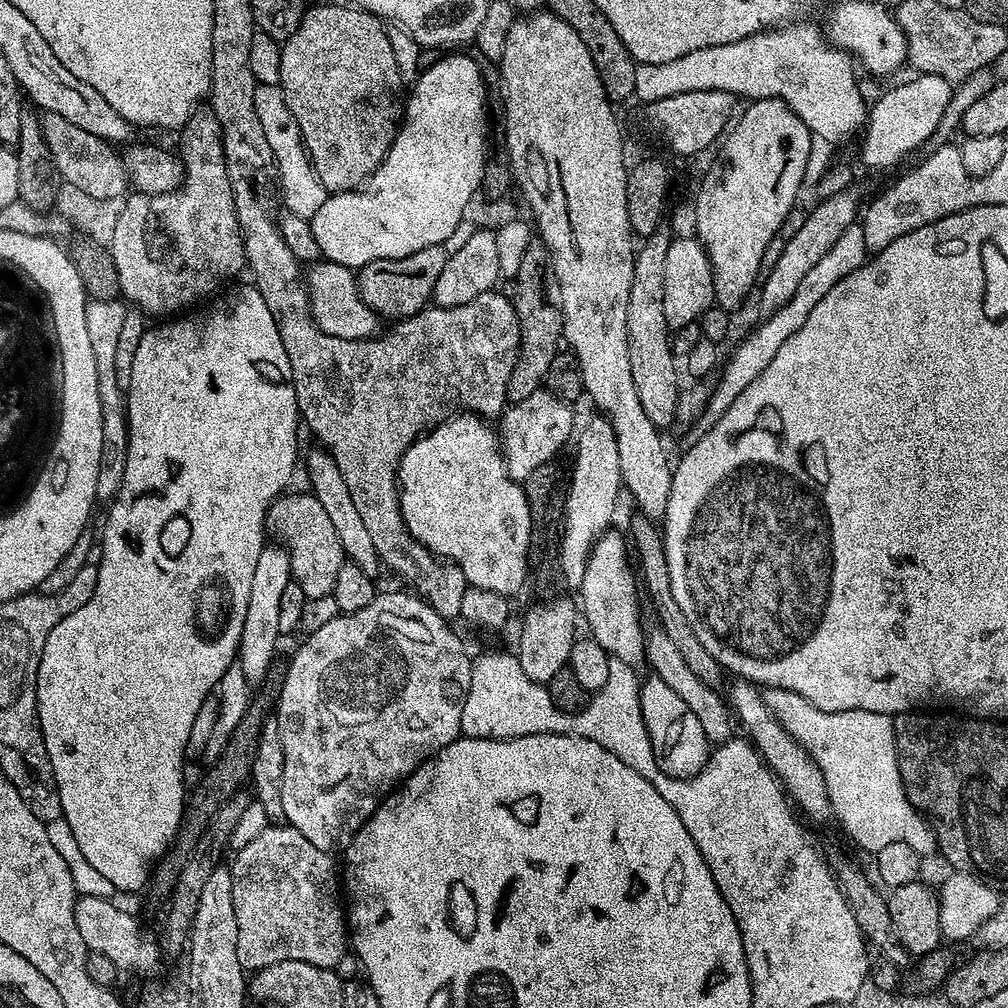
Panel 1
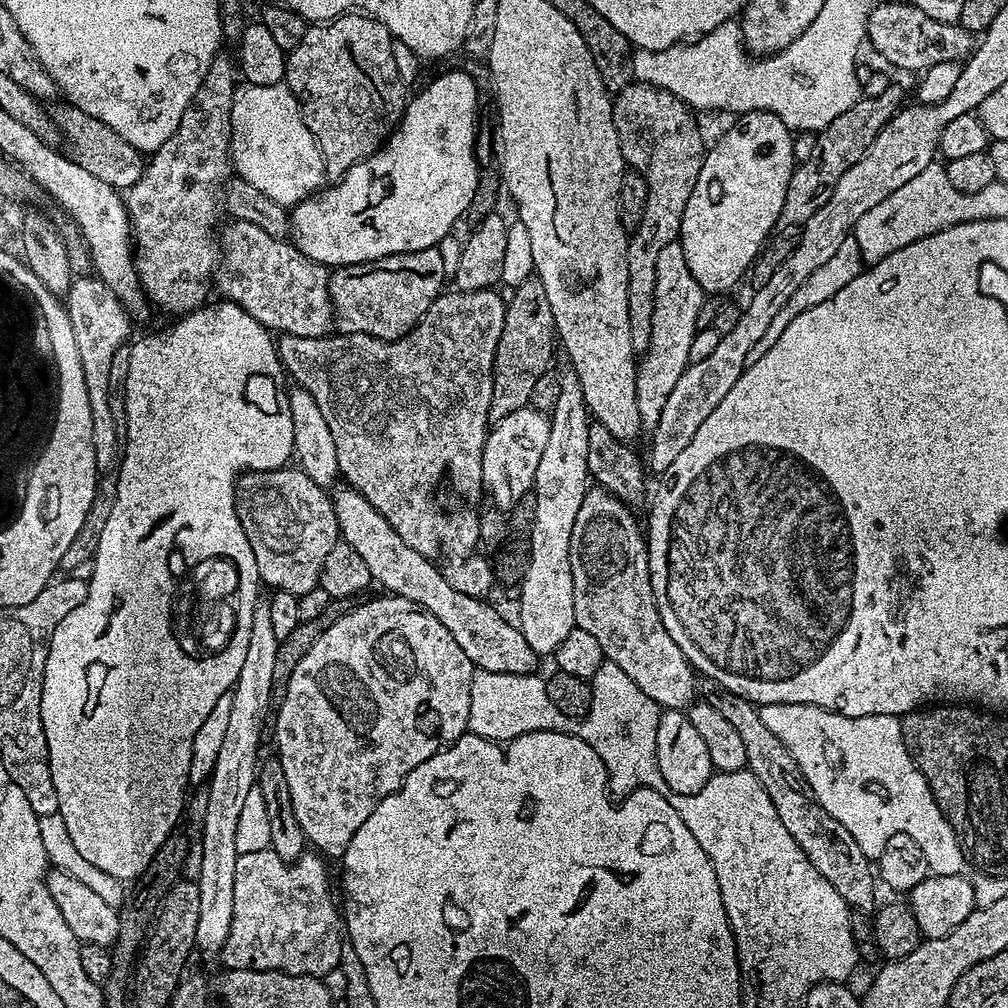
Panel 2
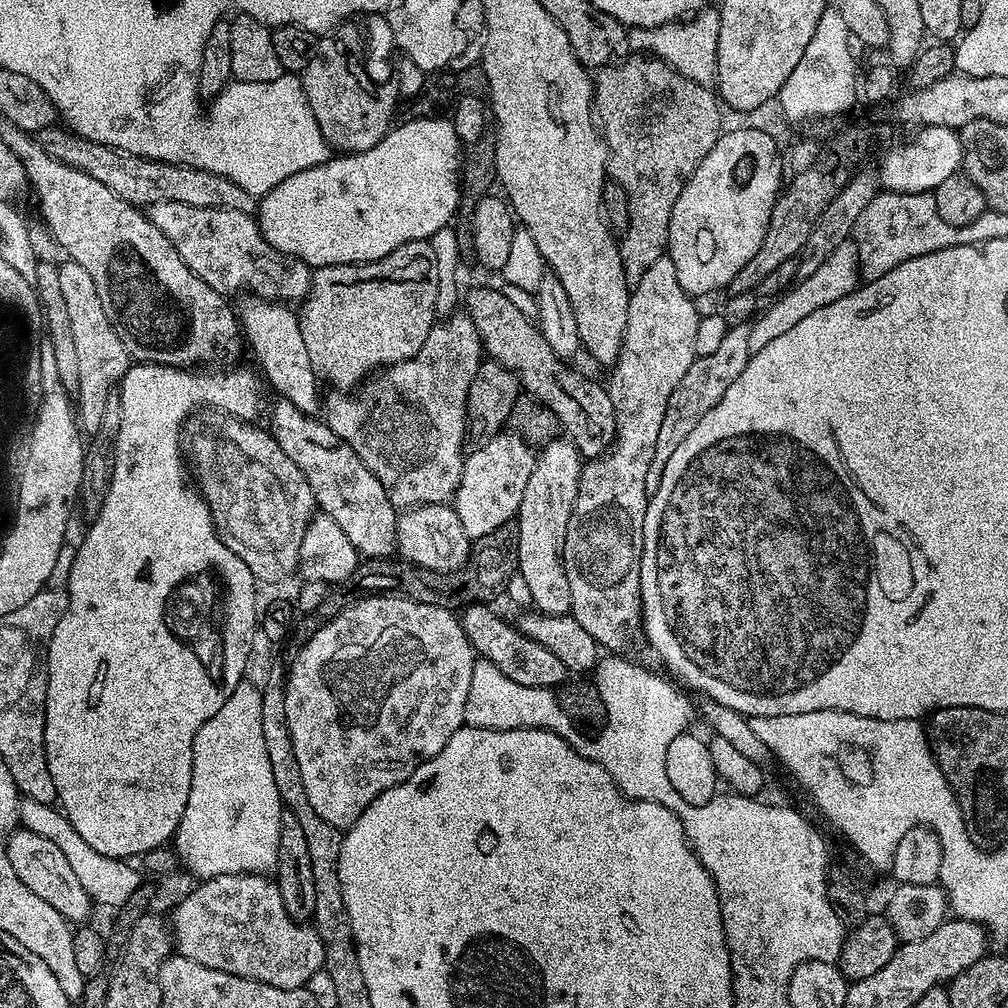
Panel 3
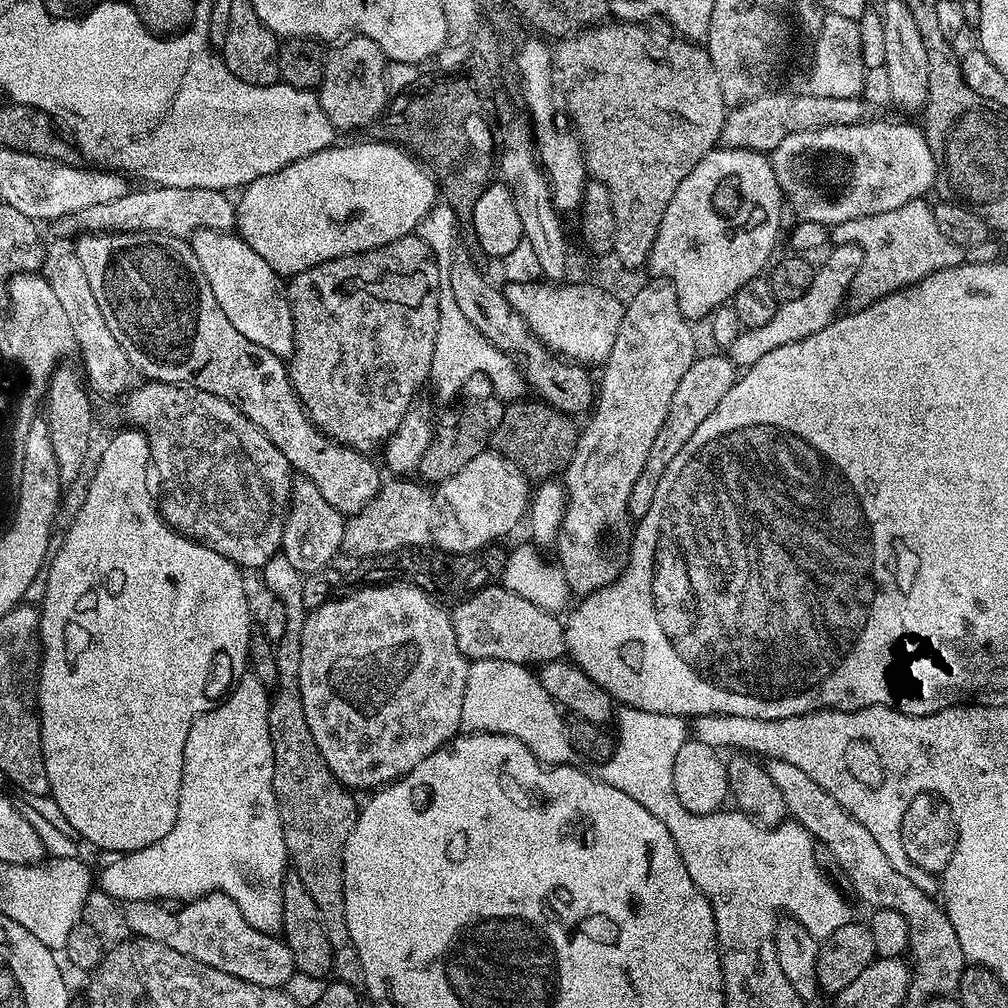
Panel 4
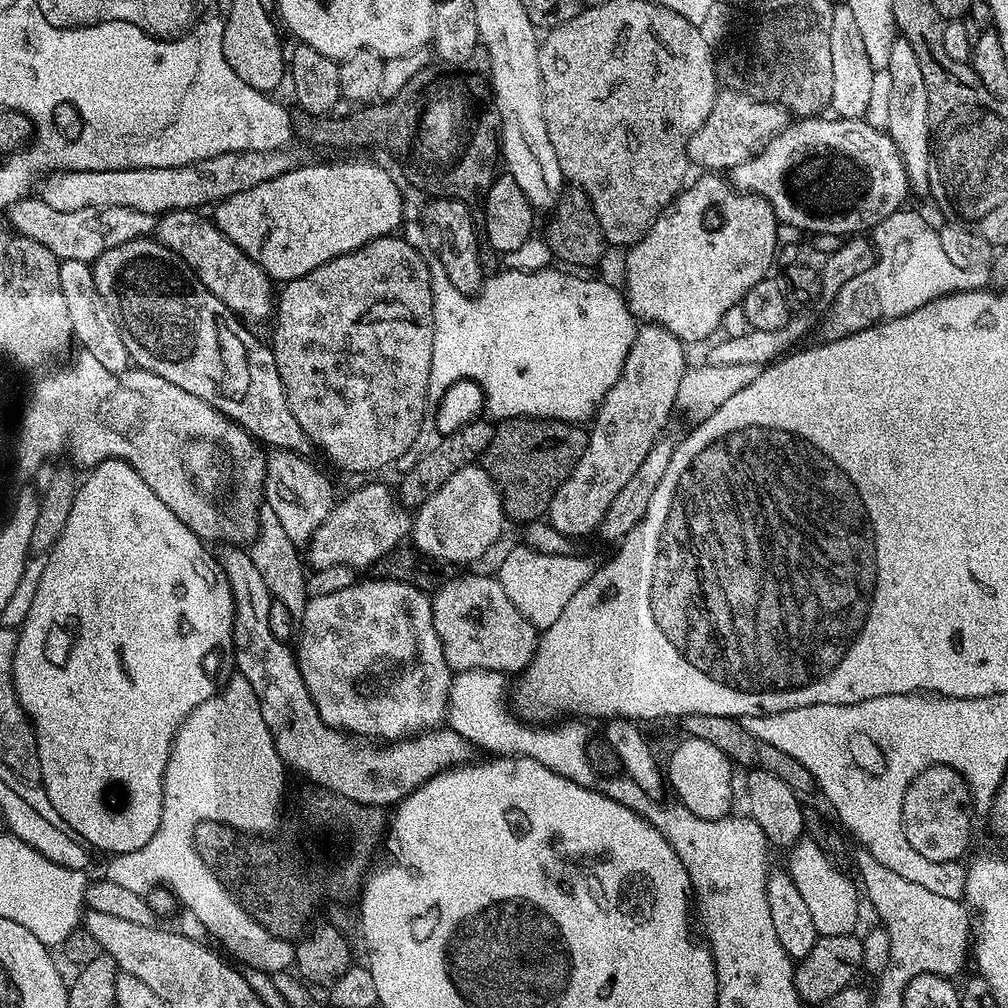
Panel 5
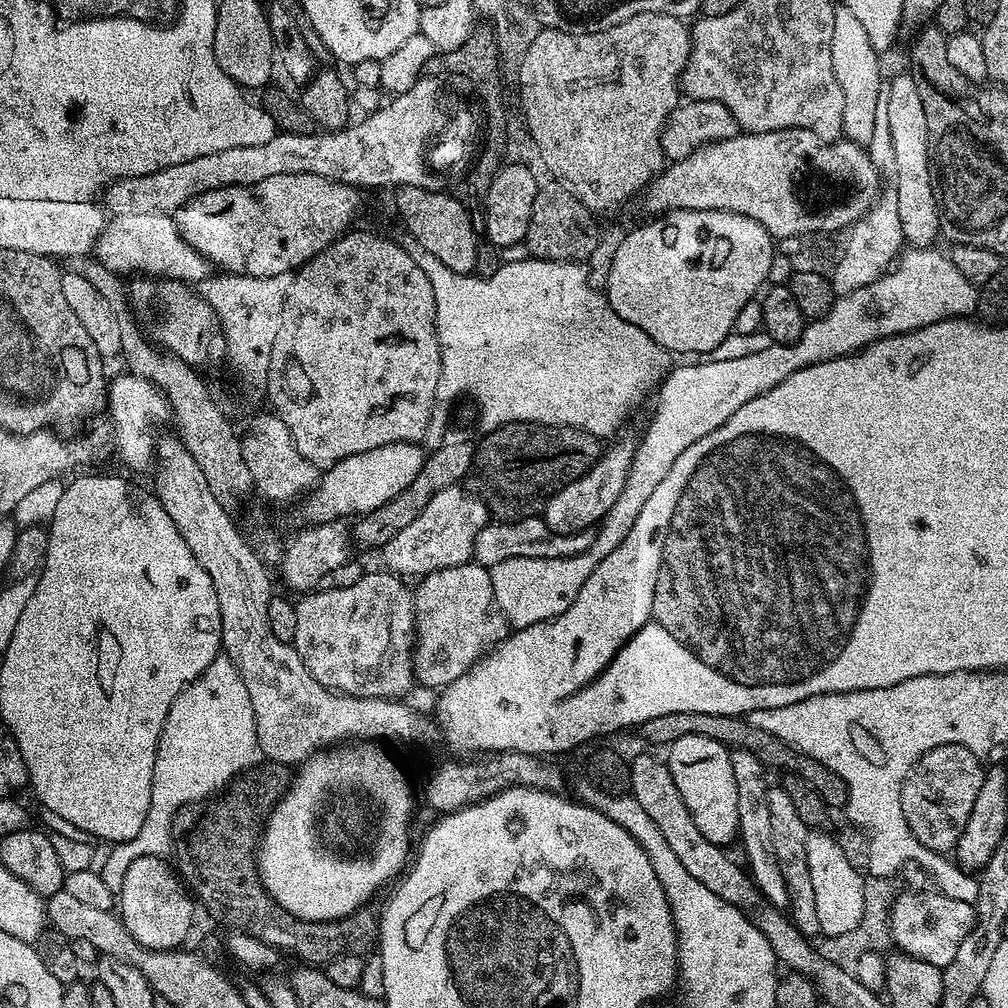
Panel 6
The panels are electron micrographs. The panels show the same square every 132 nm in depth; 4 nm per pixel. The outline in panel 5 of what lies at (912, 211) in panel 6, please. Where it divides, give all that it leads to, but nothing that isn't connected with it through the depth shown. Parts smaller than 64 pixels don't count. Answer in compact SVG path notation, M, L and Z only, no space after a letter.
M902 38L892 41L888 66L890 72L890 122L886 129L904 163L909 189L927 197L930 192L930 134L928 133L928 103L922 66L914 58L914 46Z

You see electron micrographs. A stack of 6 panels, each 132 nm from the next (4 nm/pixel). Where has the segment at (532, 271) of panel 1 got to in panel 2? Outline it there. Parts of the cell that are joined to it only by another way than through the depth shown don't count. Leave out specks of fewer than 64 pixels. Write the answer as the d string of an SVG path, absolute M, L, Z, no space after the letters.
M533 278L515 285L511 292L512 297L509 295L506 300L504 325L494 354L492 401L488 415L492 422L506 418L506 414L514 414L514 410L529 407L538 378L553 367L552 346L554 348L558 342L554 310L550 310L542 282Z

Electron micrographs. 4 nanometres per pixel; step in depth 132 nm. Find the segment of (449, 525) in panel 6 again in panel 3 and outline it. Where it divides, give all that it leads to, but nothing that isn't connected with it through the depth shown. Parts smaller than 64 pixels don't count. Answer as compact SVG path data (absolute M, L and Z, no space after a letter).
M502 430L473 449L464 457L462 478L454 497L458 522L462 522L462 530L466 530L470 538L490 534L490 530L498 530L498 526L517 519L526 481L537 457L533 445L511 430Z

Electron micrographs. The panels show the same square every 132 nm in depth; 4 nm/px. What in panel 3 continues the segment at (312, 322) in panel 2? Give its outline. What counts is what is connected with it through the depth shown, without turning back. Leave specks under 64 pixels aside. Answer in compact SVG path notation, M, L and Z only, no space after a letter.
M158 202L146 215L178 250L182 262L221 294L249 288L249 293L269 302L303 301L310 290L313 269L298 258L282 254L266 242L255 215L242 210L186 206L186 202Z

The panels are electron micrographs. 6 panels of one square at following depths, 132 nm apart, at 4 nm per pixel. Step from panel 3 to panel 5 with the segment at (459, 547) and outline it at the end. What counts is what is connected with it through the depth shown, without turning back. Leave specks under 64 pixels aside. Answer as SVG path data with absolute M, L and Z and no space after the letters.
M364 484L361 488L353 490L349 496L344 496L335 501L331 514L318 526L318 530L306 542L306 560L313 569L325 568L326 566L350 566L357 570L363 570L364 567L375 565L376 561L392 551L401 543L400 540L409 535L412 527L413 517L409 509L400 503L397 493L392 492L384 484Z

